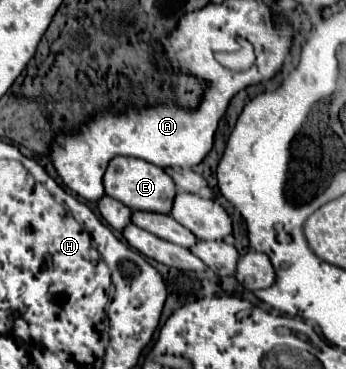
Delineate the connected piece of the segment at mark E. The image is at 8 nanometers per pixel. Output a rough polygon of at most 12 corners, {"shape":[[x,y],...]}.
{"shape":[[116,157],[104,191],[132,211],[170,213],[174,181],[138,157]]}

